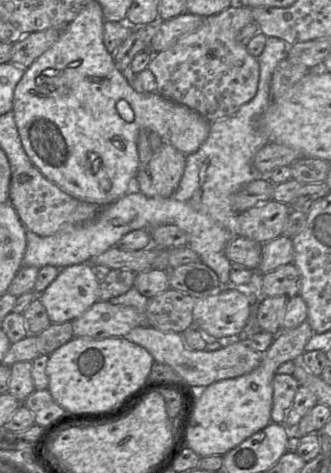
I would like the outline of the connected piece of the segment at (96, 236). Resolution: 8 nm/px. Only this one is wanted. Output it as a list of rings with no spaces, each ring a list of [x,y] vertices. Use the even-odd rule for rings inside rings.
[[[267,37],[267,41],[266,41],[264,50],[261,53],[261,55],[257,58],[258,63],[260,65],[260,78],[259,78],[258,90],[257,90],[256,95],[248,103],[242,105],[236,113],[229,115],[225,118],[211,121],[210,132],[209,132],[207,139],[204,141],[204,143],[201,145],[201,147],[196,152],[191,153],[186,156],[186,166],[185,166],[183,176],[181,178],[181,181],[180,181],[180,184],[179,184],[177,190],[171,196],[165,197],[165,198],[164,197],[148,197],[138,190],[138,185],[137,185],[137,181],[136,181],[136,183],[133,184],[133,188],[130,189],[130,191],[126,195],[124,195],[123,197],[121,197],[120,199],[118,199],[117,201],[115,201],[114,203],[112,203],[110,205],[102,206],[102,208],[100,208],[100,210],[98,211],[97,215],[90,221],[86,221],[82,224],[66,224],[57,233],[55,233],[54,235],[51,235],[51,236],[47,236],[47,237],[41,237],[41,236],[38,236],[35,233],[33,233],[31,230],[26,230],[26,250],[25,250],[23,260],[22,260],[22,266],[34,266],[34,267],[37,267],[40,269],[43,266],[52,265],[52,266],[55,266],[55,267],[58,267],[59,269],[61,269],[61,268],[64,268],[64,267],[67,267],[70,265],[74,265],[74,264],[90,262],[90,260],[93,257],[96,257],[97,255],[100,255],[103,252],[105,252],[106,250],[108,250],[109,248],[116,246],[117,243],[119,242],[119,240],[130,231],[133,231],[136,229],[142,229],[142,228],[151,231],[156,226],[159,226],[162,224],[172,224],[172,225],[178,226],[186,233],[187,245],[185,245],[185,246],[188,246],[190,249],[192,249],[194,252],[196,252],[199,256],[200,261],[203,262],[204,264],[206,264],[208,267],[210,267],[217,274],[221,284],[222,285],[229,284],[230,283],[229,273],[230,273],[230,268],[231,268],[232,263],[226,257],[225,249],[226,249],[226,246],[233,239],[235,239],[236,237],[239,236],[239,220],[238,220],[239,213],[237,213],[233,210],[232,205],[231,205],[231,197],[235,193],[237,193],[247,183],[258,180],[261,177],[265,177],[265,176],[261,176],[261,174],[257,171],[257,169],[254,166],[254,158],[255,158],[256,153],[262,147],[264,147],[265,145],[267,145],[269,143],[269,140],[264,135],[264,133],[262,133],[261,131],[258,130],[258,119],[261,117],[261,115],[264,114],[264,112],[266,111],[266,109],[269,107],[269,105],[271,103],[270,84],[271,84],[272,75],[273,75],[275,68],[278,66],[278,64],[283,59],[288,57],[289,47],[290,47],[290,45],[288,45],[283,39],[280,39],[277,37]]]

